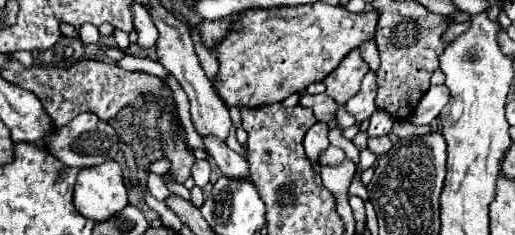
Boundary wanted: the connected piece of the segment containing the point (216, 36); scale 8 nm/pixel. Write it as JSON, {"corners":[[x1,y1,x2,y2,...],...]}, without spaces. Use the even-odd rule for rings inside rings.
{"corners":[[223,18,223,20,215,20,215,22,201,22,197,24,197,28,201,30,201,36,203,36,203,42,209,50,213,50,213,46,231,30,231,18]]}

